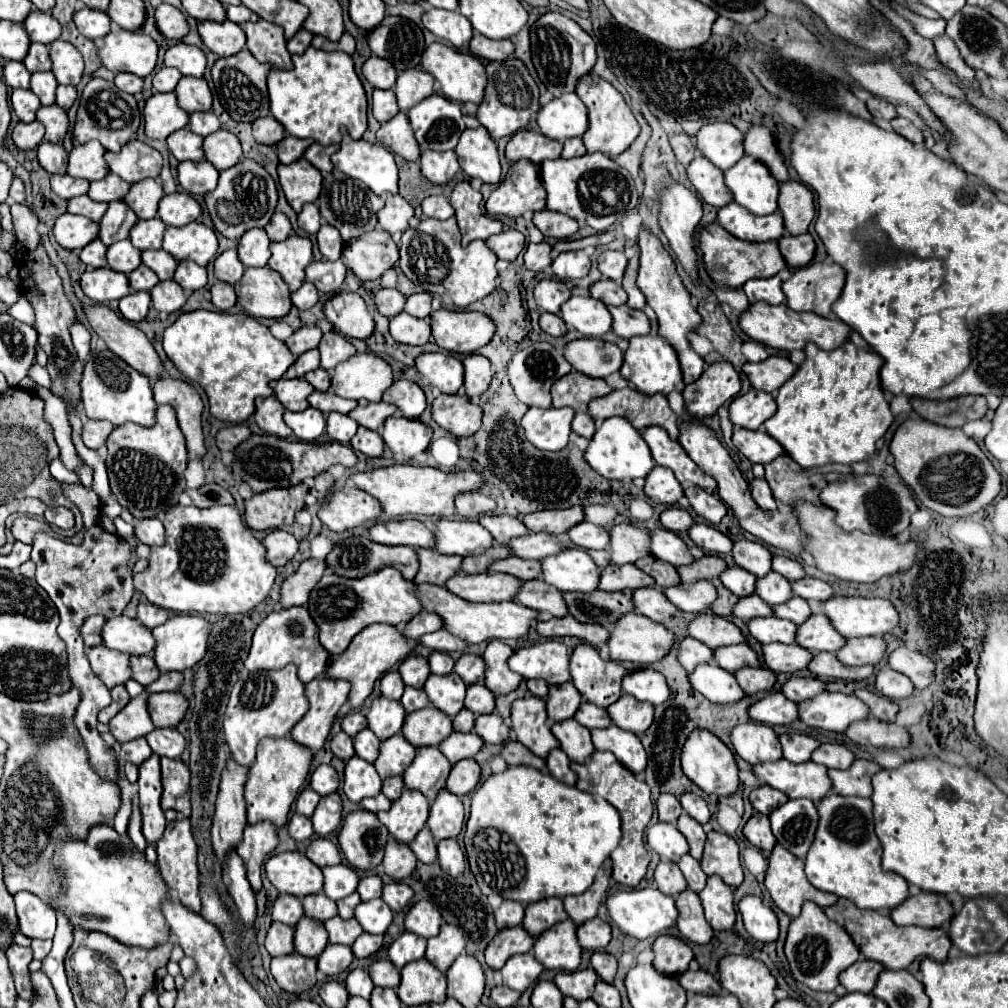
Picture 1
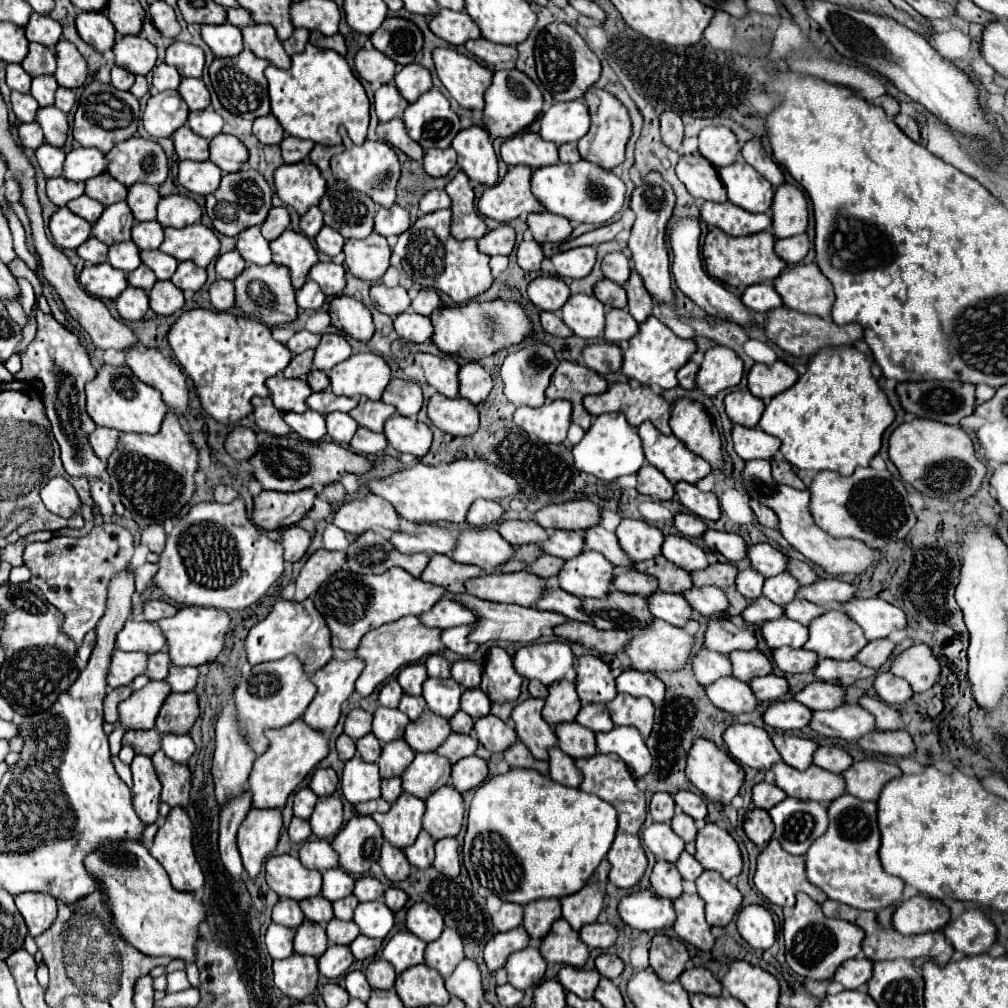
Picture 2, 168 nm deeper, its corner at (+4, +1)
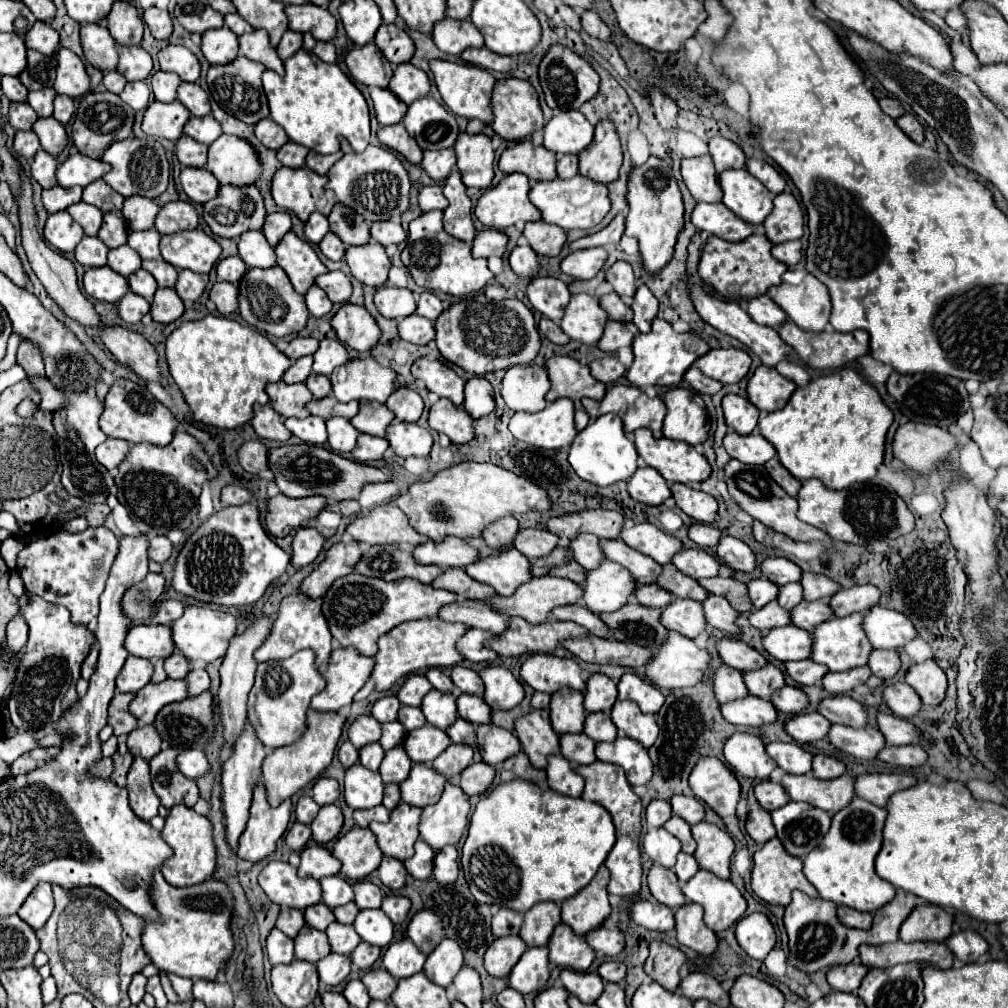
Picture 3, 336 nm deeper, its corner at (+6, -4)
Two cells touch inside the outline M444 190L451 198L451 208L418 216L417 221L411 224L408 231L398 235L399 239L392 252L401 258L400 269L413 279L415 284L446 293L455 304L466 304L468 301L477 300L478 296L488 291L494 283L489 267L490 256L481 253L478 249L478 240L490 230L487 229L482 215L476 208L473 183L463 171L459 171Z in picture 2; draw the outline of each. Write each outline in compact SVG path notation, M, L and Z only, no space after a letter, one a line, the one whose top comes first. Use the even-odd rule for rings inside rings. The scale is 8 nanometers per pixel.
M459 171L444 190L449 194L452 202L450 233L455 239L479 240L490 231L476 208L473 183L463 171Z
M450 208L418 216L408 231L398 235L399 239L392 252L401 258L400 269L415 284L446 293L455 304L466 304L477 300L478 296L492 287L494 279L489 267L490 256L479 251L478 240L455 239L450 233L451 220Z

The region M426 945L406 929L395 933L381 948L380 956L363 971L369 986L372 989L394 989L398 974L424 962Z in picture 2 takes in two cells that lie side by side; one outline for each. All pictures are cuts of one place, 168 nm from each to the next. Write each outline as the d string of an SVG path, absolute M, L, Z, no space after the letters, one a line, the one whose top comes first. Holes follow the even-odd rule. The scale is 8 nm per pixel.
M408 930L398 931L389 942L381 948L380 957L391 963L396 973L400 974L409 967L424 962L427 943Z
M377 956L375 961L369 963L363 972L372 989L394 989L398 973L393 969L391 963L382 957Z

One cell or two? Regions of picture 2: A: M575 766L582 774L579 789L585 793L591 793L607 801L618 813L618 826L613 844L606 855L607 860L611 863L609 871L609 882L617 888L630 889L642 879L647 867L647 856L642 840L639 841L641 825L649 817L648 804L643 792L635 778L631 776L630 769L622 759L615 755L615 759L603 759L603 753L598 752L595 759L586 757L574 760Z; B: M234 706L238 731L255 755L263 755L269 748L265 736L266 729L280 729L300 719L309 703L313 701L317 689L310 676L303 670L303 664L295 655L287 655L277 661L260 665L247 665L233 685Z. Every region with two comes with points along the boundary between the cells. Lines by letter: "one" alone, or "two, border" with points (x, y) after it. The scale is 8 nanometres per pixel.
A: one
B: one

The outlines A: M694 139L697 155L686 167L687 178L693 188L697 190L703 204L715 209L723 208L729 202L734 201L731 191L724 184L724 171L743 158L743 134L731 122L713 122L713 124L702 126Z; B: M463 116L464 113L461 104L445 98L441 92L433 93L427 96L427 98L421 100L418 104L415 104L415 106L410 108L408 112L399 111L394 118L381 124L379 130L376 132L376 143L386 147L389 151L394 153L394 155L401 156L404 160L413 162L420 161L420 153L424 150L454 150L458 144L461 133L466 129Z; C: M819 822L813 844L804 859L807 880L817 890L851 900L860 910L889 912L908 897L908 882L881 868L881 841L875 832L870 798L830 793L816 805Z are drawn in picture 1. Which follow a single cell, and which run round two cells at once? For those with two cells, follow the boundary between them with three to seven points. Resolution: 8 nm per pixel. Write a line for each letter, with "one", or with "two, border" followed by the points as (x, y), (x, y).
A: two, border (697, 154), (704, 155), (723, 171)
B: two, border (406, 112), (412, 133), (421, 151)
C: one

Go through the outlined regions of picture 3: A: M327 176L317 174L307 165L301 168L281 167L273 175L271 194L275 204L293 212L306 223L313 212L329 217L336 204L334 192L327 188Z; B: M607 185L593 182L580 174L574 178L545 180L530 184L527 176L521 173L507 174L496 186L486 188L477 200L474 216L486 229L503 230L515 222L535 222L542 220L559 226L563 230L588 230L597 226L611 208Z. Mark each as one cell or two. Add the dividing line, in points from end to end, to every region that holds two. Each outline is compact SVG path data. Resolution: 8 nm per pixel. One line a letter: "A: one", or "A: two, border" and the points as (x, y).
A: one
B: two, border (530, 184), (527, 197), (540, 211), (542, 218)

